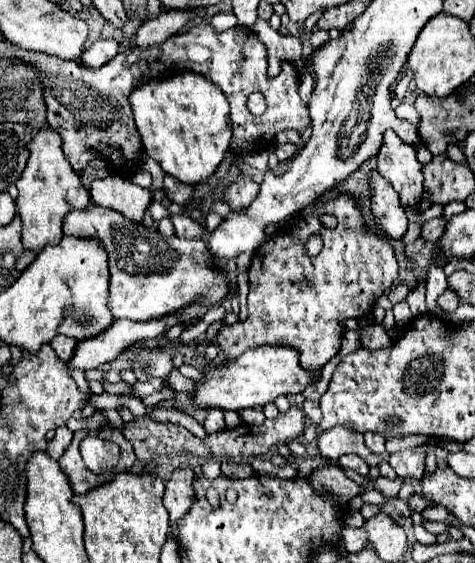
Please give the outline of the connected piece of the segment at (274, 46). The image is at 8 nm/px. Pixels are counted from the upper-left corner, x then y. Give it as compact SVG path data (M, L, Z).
M257 20L253 30L269 50L269 77L275 77L281 72L283 62L289 62L291 66L295 66L299 70L299 74L303 72L305 60L303 60L303 44L301 44L299 34L281 36L265 20Z

